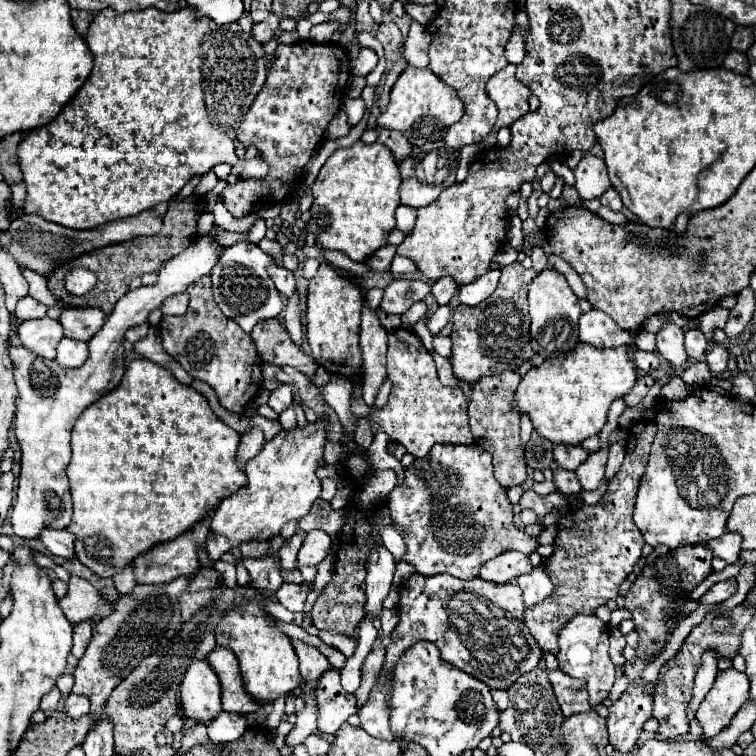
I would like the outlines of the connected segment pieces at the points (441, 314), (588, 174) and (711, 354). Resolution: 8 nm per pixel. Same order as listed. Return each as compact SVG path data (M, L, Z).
M450 305L438 307L438 311L436 311L436 313L430 317L430 321L428 321L428 329L430 329L432 335L438 335L438 333L446 327L446 323L450 321L450 313L452 313Z
M594 155L584 157L576 167L574 175L576 175L576 189L582 199L600 197L610 187L606 163L600 157Z
M714 345L714 347L708 351L708 355L706 355L706 363L710 365L710 369L712 369L714 373L722 373L722 371L726 369L726 365L728 365L728 351L726 351L726 347Z

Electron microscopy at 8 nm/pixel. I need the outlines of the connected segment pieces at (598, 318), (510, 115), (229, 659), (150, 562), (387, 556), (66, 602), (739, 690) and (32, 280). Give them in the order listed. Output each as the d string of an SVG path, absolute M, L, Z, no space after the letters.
M590 309L580 317L580 341L588 343L592 347L620 347L620 345L632 345L634 337L628 331L622 331L616 327L614 319L610 319L606 313L598 309Z
M508 65L502 71L498 71L486 85L486 95L496 103L498 107L498 119L494 125L494 131L480 141L480 149L488 151L496 145L496 131L500 127L510 127L516 119L522 115L538 109L538 99L528 91L524 83L520 83L514 75L516 65Z
M216 647L208 657L208 665L214 669L214 673L220 679L220 689L222 689L222 711L228 713L252 713L260 709L262 705L254 703L242 687L240 679L240 667L236 661L236 655L226 649L226 647Z
M210 515L202 523L198 523L198 527L194 527L194 531L188 531L186 535L182 535L174 541L160 543L160 545L152 547L148 553L142 553L142 557L138 557L134 561L136 583L138 585L160 585L160 583L170 583L184 575L194 575L194 571L198 569L198 547L202 547L206 543L208 525L210 525Z
M374 547L370 553L368 575L366 575L366 607L364 613L370 619L378 619L382 615L382 603L390 591L392 575L394 575L394 557L386 547Z
M74 575L70 581L72 583L68 587L68 595L64 599L60 599L58 603L72 625L76 625L84 619L92 619L96 615L102 617L102 615L110 613L112 603L106 603L88 581L74 577Z
M730 667L716 677L714 687L704 697L696 713L696 719L702 725L706 739L716 737L722 729L730 725L736 711L748 699L748 691L750 683L746 673L740 673Z
M20 267L20 271L22 271L24 279L28 281L28 285L30 285L30 295L32 295L34 299L38 299L40 303L44 303L46 307L52 307L52 305L58 305L58 307L68 307L64 301L56 299L56 297L50 293L50 289L46 287L46 279L44 279L42 275L38 275L36 271L26 269L26 267Z

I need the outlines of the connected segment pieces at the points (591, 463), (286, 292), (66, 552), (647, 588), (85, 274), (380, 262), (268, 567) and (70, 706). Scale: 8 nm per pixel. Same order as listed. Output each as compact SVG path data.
M600 449L598 453L592 453L590 459L582 463L582 467L578 467L576 475L582 485L582 491L594 491L600 487L600 483L604 481L606 459L608 459L608 449Z
M270 265L268 267L268 275L272 277L272 281L274 281L274 285L278 287L278 291L284 295L284 297L290 297L292 293L294 293L294 275L292 275L292 271L288 271L288 269L284 269L284 267L278 267L278 265Z
M46 529L42 531L42 543L46 545L46 549L56 555L56 557L62 557L66 561L74 561L76 559L76 553L74 553L74 535L70 535L70 531L66 529Z
M708 545L680 547L678 551L670 551L668 547L656 547L654 553L658 553L658 557L646 563L644 571L636 577L636 581L632 583L626 595L626 609L632 613L632 619L640 633L640 643L636 649L640 657L644 657L646 645L650 645L652 641L664 651L670 629L676 627L676 623L672 621L672 615L676 615L678 609L682 609L686 595L694 587L698 587L702 579L706 579L712 573L712 565L710 565L712 551Z
M72 267L64 277L64 285L66 289L70 289L72 295L86 295L86 291L92 291L96 287L96 283L96 273L86 267Z
M384 245L384 247L380 247L380 251L376 251L374 257L368 259L368 265L372 267L372 271L388 271L394 255L396 255L396 247Z
M242 559L240 561L250 573L250 587L262 593L276 593L282 585L278 579L278 561L270 559Z
M70 693L70 695L66 697L64 707L66 707L66 711L68 711L70 717L78 719L78 717L82 717L82 715L88 713L88 709L90 709L90 701L88 701L84 695L74 695L74 693Z

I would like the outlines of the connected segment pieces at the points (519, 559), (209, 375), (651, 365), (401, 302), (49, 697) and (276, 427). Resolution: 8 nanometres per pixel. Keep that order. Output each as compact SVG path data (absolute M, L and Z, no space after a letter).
M508 551L502 553L490 561L486 561L480 569L480 579L490 581L490 583L510 583L514 581L518 575L522 573L530 573L532 571L532 563L526 555L516 553L516 551Z
M202 277L188 287L190 305L180 317L162 317L160 337L166 353L176 359L188 375L208 383L222 405L222 409L232 413L242 413L244 407L262 389L262 361L248 333L244 333L232 319L226 319L218 311L212 291L210 277Z
M636 345L630 347L628 357L630 357L630 361L632 361L638 369L644 369L644 371L652 371L652 369L658 369L658 367L660 367L658 355L656 355L656 353L642 351L642 349L638 349Z
M396 279L386 287L380 309L394 315L402 315L412 307L412 303L424 299L428 293L430 293L430 283Z
M55 686L48 694L46 694L40 703L40 710L47 712L54 710L61 698L59 689Z
M254 417L252 423L258 423L258 427L264 431L264 437L270 441L274 439L274 435L280 431L280 423L278 421L270 421L270 419L264 419L264 417Z

